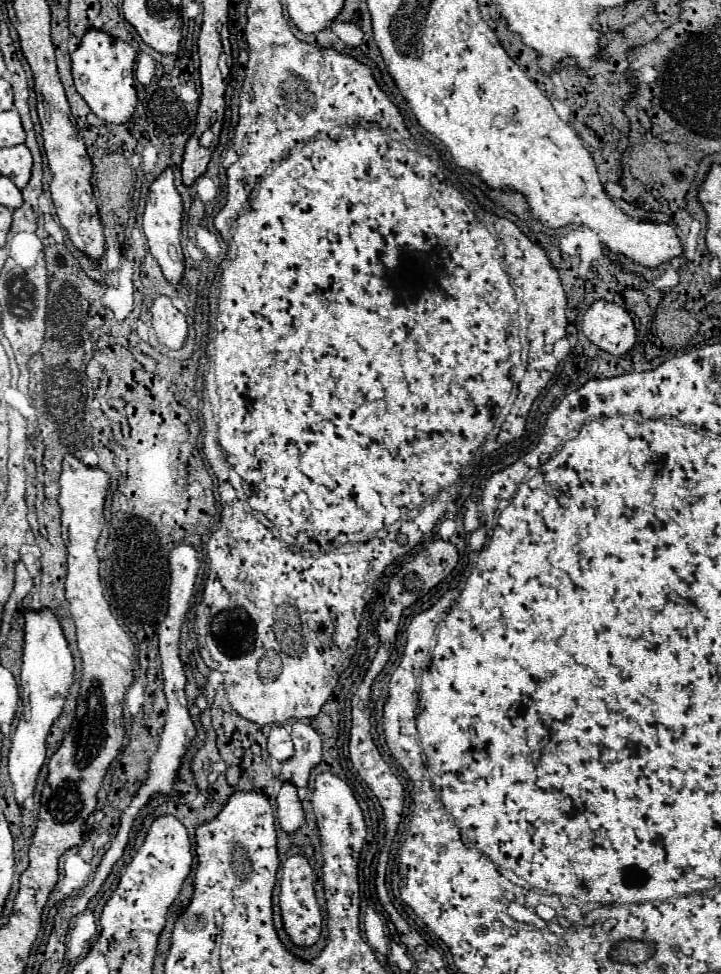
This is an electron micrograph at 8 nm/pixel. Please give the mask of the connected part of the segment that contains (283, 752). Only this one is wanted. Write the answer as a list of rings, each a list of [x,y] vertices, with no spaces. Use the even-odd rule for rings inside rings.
[[[275,726],[271,730],[269,742],[267,742],[267,750],[279,762],[285,762],[287,758],[291,758],[291,754],[293,754],[293,742],[291,742],[289,732],[283,726]]]

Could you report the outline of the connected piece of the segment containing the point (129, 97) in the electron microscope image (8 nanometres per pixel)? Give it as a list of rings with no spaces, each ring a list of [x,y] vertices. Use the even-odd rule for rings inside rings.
[[[89,28],[79,42],[77,50],[71,52],[71,66],[73,66],[73,82],[81,98],[89,104],[93,114],[97,114],[105,122],[125,124],[137,104],[135,80],[133,80],[133,62],[135,62],[135,48],[119,38],[103,30]]]

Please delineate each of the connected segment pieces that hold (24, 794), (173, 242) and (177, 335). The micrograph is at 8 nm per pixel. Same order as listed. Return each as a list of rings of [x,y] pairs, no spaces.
[[[51,608],[43,610],[25,610],[25,646],[23,646],[23,666],[21,666],[21,700],[23,700],[23,712],[19,716],[19,724],[15,734],[11,736],[11,748],[9,748],[9,776],[15,788],[15,798],[23,806],[23,800],[29,798],[37,784],[37,774],[45,762],[45,738],[49,734],[51,724],[61,714],[67,692],[73,684],[73,656],[69,650],[69,642],[63,634],[63,628]]]
[[[165,168],[151,184],[149,194],[147,194],[147,204],[145,204],[145,214],[143,214],[143,232],[147,236],[149,252],[151,256],[159,262],[165,278],[169,282],[179,282],[183,274],[183,254],[181,254],[181,196],[177,194],[173,186],[173,170]]]
[[[159,296],[151,306],[153,328],[157,338],[167,348],[179,350],[187,338],[187,322],[185,316],[171,304],[169,296]]]

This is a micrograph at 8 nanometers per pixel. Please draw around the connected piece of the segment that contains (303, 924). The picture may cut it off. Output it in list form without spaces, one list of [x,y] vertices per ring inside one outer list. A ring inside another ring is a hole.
[[[294,855],[283,864],[279,906],[281,906],[281,916],[283,916],[283,922],[285,922],[285,930],[291,936],[291,940],[299,946],[315,944],[319,934],[321,934],[321,910],[317,906],[313,869],[302,855]]]

